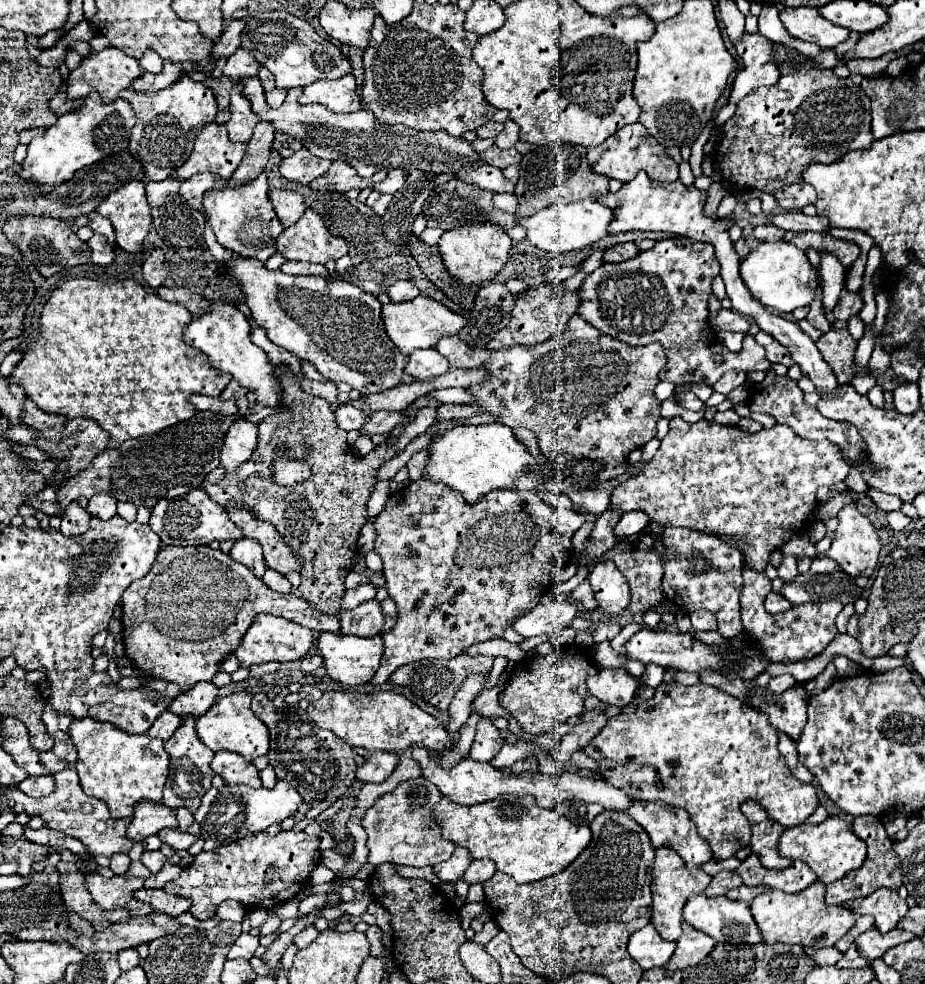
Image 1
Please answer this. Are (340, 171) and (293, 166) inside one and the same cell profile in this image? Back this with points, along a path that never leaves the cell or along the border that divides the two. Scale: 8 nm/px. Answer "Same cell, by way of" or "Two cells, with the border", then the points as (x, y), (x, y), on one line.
Two cells, with the border (309, 185), (313, 180), (316, 180), (318, 177), (321, 177), (323, 176), (323, 174), (326, 174), (334, 161)

